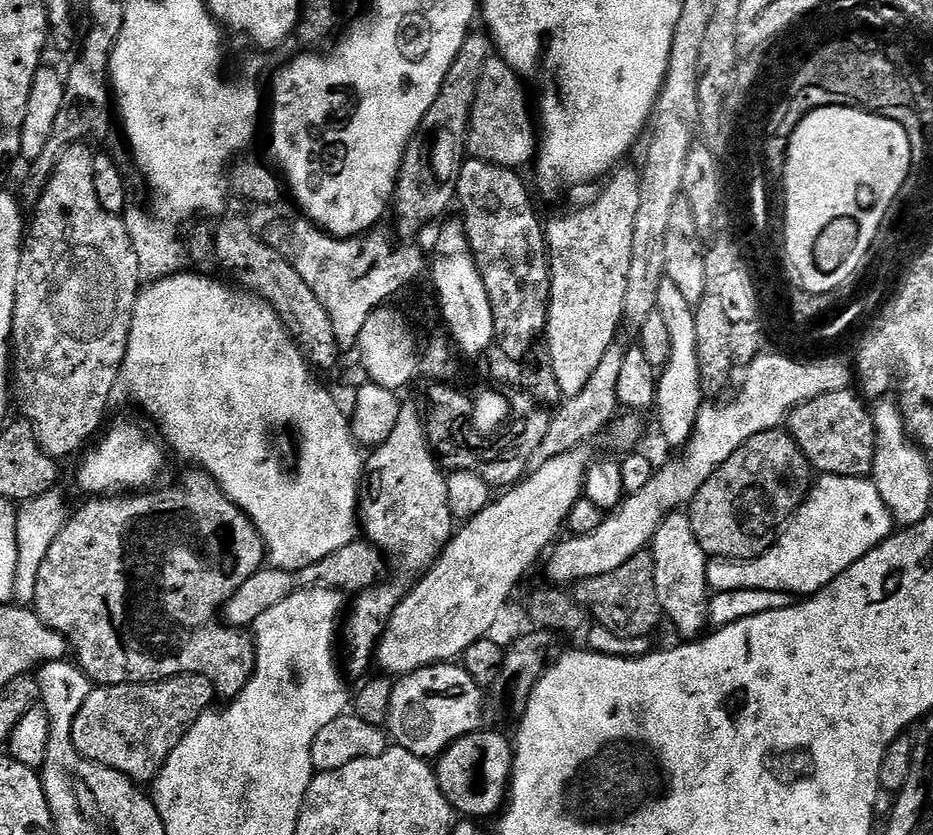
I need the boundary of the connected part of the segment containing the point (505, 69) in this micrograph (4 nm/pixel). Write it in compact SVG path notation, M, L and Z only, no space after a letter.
M489 55L476 83L472 116L466 125L466 148L475 159L517 170L523 169L523 164L533 163L538 152L538 132L533 117L532 120L528 117L530 104L524 101L523 90L522 81L512 67L499 55Z

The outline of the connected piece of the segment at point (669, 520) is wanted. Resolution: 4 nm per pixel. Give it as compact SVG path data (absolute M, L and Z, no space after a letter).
M669 514L660 521L660 527L650 541L650 569L663 619L676 627L680 638L696 638L706 628L706 605L710 591L704 582L704 574L705 563L709 563L710 558L702 550L698 538L694 538L691 519L680 515L684 514Z

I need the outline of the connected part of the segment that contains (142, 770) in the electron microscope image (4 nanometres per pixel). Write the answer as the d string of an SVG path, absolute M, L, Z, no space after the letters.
M171 676L168 680L156 680L153 684L101 684L93 687L74 718L72 747L85 760L120 772L133 782L151 782L174 746L178 746L181 738L188 733L188 728L203 712L209 711L211 700L214 700L214 689L205 676Z

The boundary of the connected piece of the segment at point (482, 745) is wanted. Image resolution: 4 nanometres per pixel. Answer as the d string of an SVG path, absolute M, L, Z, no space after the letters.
M467 732L440 753L434 764L436 782L453 813L464 818L499 813L506 800L512 774L510 740L500 732Z

